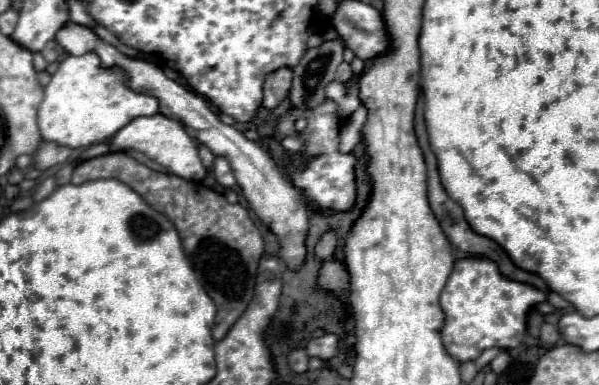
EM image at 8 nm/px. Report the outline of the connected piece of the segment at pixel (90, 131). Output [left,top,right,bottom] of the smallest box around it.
[37,52,159,148]

